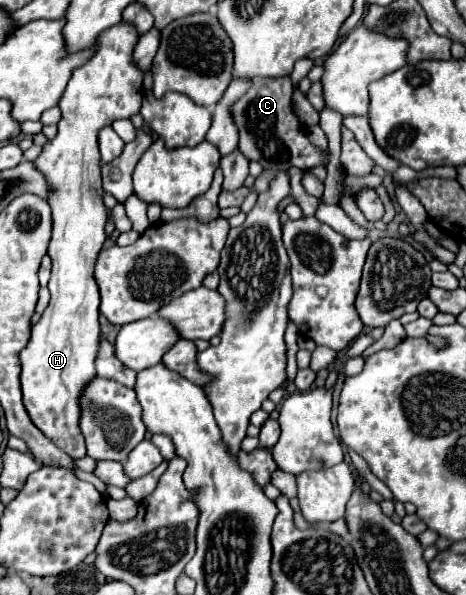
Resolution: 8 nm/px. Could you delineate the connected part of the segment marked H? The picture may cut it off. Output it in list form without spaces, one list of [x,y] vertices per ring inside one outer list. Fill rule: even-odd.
[[[120,22],[112,28],[108,28],[98,38],[98,52],[88,60],[82,68],[76,68],[64,94],[60,100],[62,120],[58,122],[58,134],[54,140],[50,140],[42,154],[34,160],[36,170],[40,170],[46,178],[46,184],[50,188],[48,204],[52,208],[52,240],[48,246],[48,256],[52,258],[52,278],[48,284],[48,290],[52,294],[52,300],[48,308],[42,312],[42,318],[38,324],[32,326],[32,338],[28,346],[22,350],[22,394],[24,394],[24,406],[34,422],[34,426],[40,428],[40,432],[50,438],[60,450],[64,450],[70,458],[82,458],[86,456],[84,438],[80,434],[80,410],[78,410],[78,394],[84,384],[88,384],[96,376],[96,354],[100,346],[100,324],[98,324],[98,306],[100,306],[100,292],[94,278],[94,264],[98,258],[98,252],[102,250],[102,244],[106,240],[104,224],[108,220],[106,208],[103,203],[101,158],[98,150],[98,132],[104,126],[110,126],[118,118],[130,118],[140,112],[142,102],[142,74],[132,64],[132,50],[138,42],[138,32],[134,26]]]

